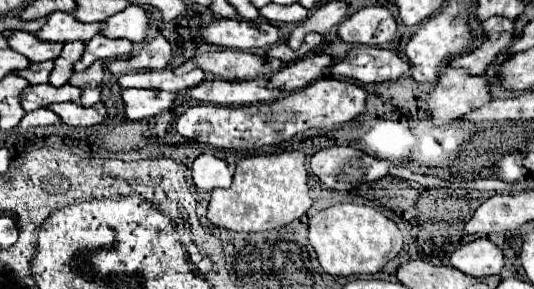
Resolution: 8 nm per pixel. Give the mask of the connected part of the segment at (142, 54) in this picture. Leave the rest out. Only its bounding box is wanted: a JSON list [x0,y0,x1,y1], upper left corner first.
[108,35,172,77]

